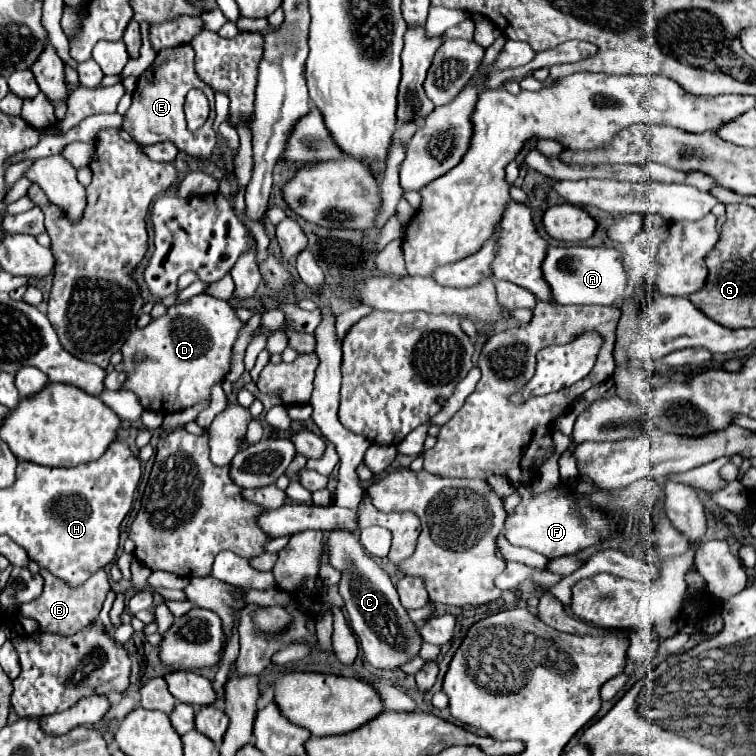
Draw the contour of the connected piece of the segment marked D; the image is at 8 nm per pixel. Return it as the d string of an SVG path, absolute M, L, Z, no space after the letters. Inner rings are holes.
M210 294L192 296L186 302L176 302L168 306L168 312L152 320L148 326L136 328L124 342L124 348L122 348L124 358L116 366L116 370L126 374L124 388L136 392L146 410L170 414L176 410L190 408L196 402L208 400L212 384L226 376L230 368L230 350L240 328L242 328L242 322L238 320L234 308L226 300L214 298Z

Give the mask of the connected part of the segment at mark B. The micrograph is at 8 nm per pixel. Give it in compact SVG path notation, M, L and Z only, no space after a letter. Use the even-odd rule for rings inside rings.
M100 568L98 572L94 572L84 584L80 586L70 586L64 580L60 580L58 576L54 576L48 570L42 570L44 576L44 592L42 598L36 598L28 604L20 606L18 614L30 616L34 620L38 620L40 624L40 632L56 632L56 634L76 634L80 628L84 628L86 624L94 622L102 610L106 592L110 590L110 582L108 582L108 574L104 572L104 568Z

